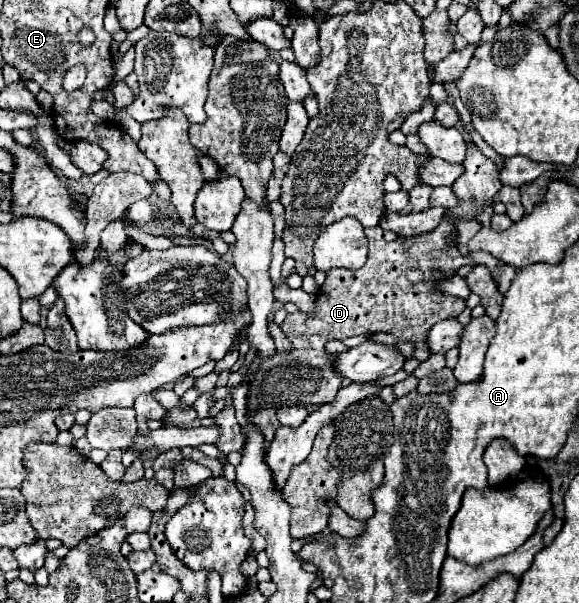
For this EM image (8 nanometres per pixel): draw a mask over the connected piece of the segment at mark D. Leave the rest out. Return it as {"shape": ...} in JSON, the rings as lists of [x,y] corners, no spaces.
{"shape":[[[442,219],[442,223],[432,233],[422,233],[410,239],[396,239],[392,243],[384,241],[380,227],[365,228],[364,233],[370,245],[366,265],[356,271],[330,269],[326,273],[324,285],[316,293],[314,311],[296,311],[286,315],[282,329],[292,343],[292,351],[274,353],[274,357],[266,357],[266,361],[256,357],[246,367],[242,379],[250,381],[250,393],[246,397],[250,421],[260,409],[266,407],[280,409],[284,405],[324,405],[334,401],[342,385],[342,377],[334,371],[334,361],[330,359],[330,353],[326,353],[324,343],[328,341],[342,341],[354,335],[374,335],[384,331],[396,339],[416,341],[414,357],[418,361],[426,361],[430,351],[422,339],[428,335],[432,325],[456,318],[466,308],[466,301],[442,295],[434,289],[437,277],[456,275],[457,269],[472,261],[486,263],[498,283],[498,291],[506,293],[516,275],[516,269],[504,265],[490,253],[478,251],[462,257],[458,247],[448,243],[450,233],[456,233],[456,227],[448,219]]]}

